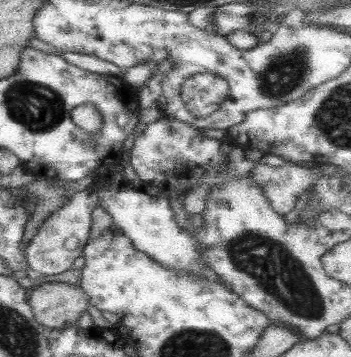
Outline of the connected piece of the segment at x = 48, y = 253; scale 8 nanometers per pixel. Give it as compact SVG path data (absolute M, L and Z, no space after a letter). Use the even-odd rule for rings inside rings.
M96 189L70 194L67 203L61 209L54 211L38 229L36 235L28 241L23 249L23 260L27 269L32 269L40 275L56 275L70 269L72 262L81 256L82 249L88 239L88 229L91 226L91 212L99 207Z

